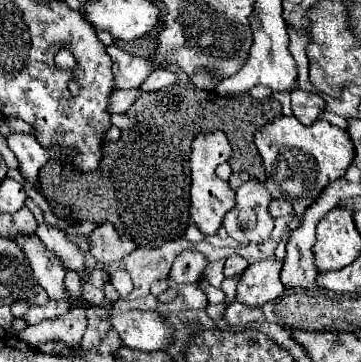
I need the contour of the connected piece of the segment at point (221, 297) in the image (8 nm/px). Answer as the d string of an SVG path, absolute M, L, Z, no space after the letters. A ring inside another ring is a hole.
M201 279L201 287L209 299L209 303L225 303L225 293L221 289L215 289L213 285L209 285L205 279Z

